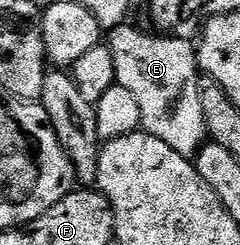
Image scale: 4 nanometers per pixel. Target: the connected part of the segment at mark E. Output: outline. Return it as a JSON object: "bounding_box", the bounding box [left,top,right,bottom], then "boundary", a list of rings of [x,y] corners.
{"bounding_box":[107,23,206,158],"boundary":[[[124,23],[108,32],[107,44],[115,59],[117,84],[125,87],[134,95],[141,110],[141,127],[144,132],[155,135],[175,151],[187,158],[196,156],[206,142],[205,120],[201,101],[201,79],[197,68],[197,50],[191,39],[181,40],[178,37],[166,37],[141,30]]]}

